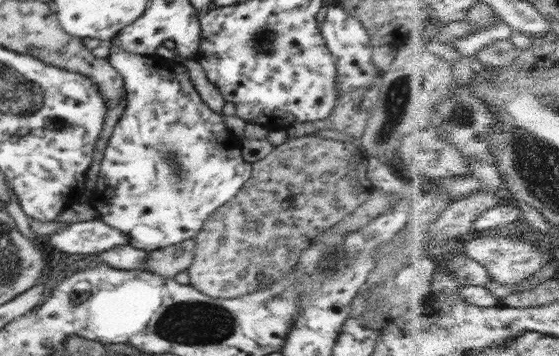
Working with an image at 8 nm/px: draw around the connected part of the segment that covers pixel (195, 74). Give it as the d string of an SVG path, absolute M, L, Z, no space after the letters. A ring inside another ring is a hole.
M175 56L174 62L184 66L186 72L190 74L190 80L198 91L202 101L218 115L222 114L222 107L225 104L225 99L222 97L221 92L214 86L214 84L208 81L204 69L195 62L194 59L182 59L180 56Z

